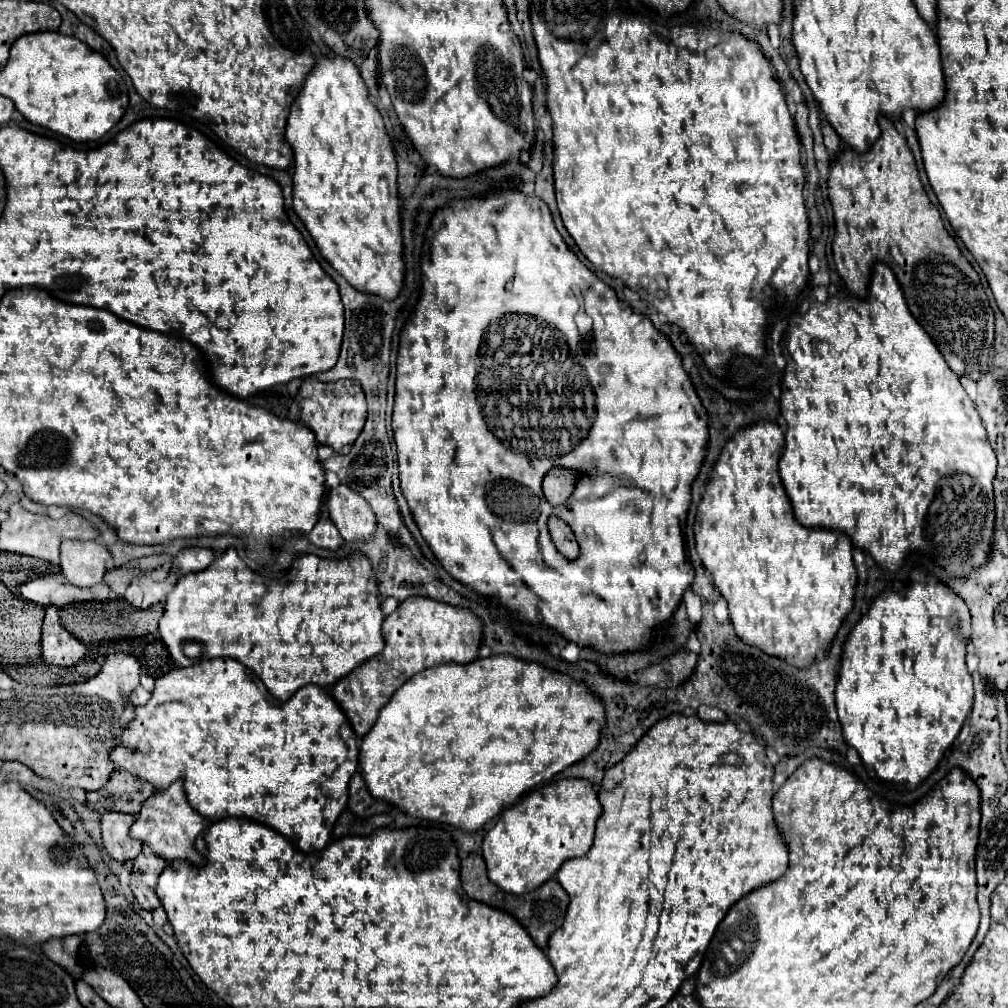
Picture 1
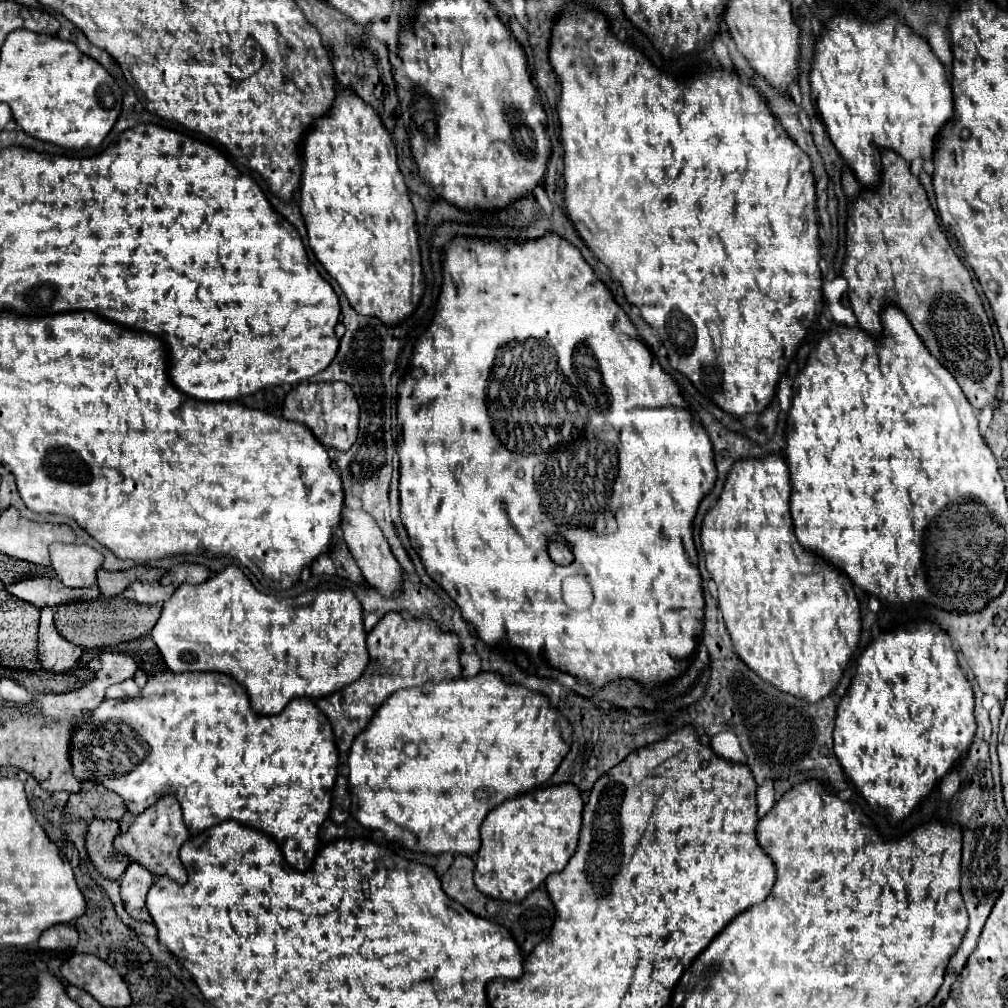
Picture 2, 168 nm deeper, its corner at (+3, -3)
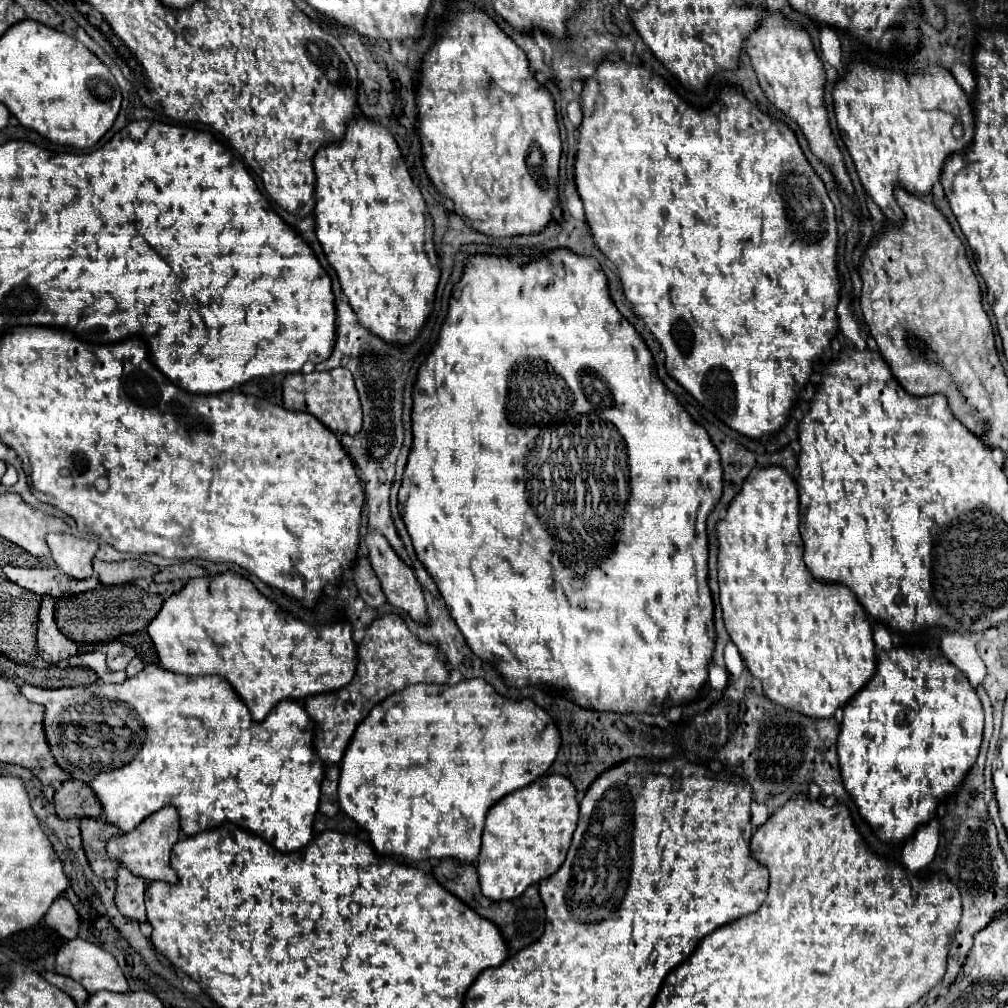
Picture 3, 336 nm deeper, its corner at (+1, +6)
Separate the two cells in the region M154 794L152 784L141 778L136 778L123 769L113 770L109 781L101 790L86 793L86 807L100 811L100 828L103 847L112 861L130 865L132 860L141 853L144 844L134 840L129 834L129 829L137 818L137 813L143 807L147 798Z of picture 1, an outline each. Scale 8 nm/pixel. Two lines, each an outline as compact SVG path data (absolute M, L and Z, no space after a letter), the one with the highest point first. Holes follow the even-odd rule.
M123 769L113 770L101 790L86 793L86 807L94 811L112 811L137 815L147 798L154 794L152 784Z
M102 811L100 828L103 847L112 861L130 865L132 860L141 853L144 844L134 840L129 829L137 818L134 814Z

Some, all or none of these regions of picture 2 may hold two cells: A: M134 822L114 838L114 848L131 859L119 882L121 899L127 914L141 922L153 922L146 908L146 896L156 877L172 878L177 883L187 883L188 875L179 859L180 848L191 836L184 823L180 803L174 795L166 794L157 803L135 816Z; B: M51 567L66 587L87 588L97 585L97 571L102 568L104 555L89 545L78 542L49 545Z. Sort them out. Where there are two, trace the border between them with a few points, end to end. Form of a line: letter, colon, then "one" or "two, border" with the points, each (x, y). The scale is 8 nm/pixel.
A: two, border (131, 862), (137, 862), (155, 877)
B: one

